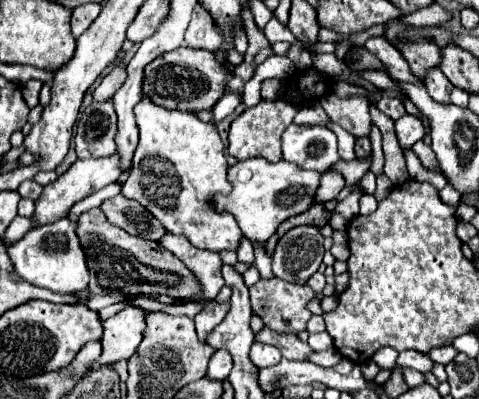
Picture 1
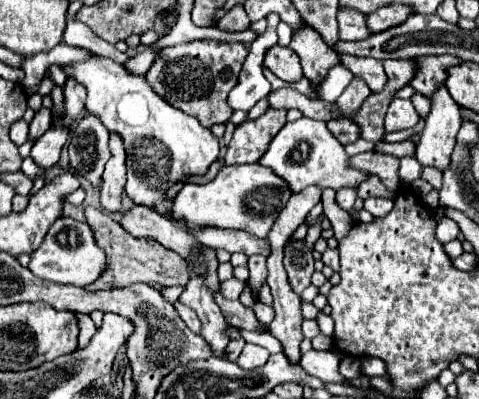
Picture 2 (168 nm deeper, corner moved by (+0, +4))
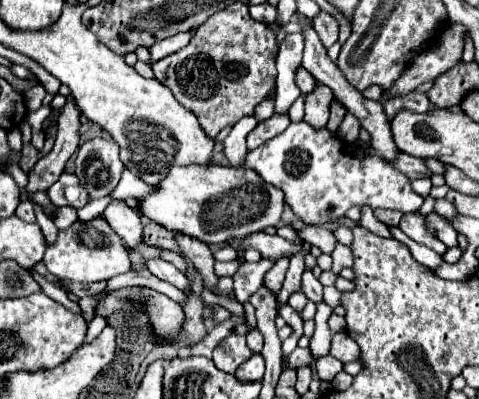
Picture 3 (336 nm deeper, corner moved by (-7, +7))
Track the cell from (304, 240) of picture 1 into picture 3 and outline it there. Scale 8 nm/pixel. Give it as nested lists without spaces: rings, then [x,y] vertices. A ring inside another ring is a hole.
[[[305,269],[305,271],[303,271],[301,291],[303,291],[303,293],[305,293],[305,297],[307,297],[307,299],[311,299],[313,303],[323,301],[323,287],[321,287],[321,283],[317,281],[317,277],[313,275],[313,271],[311,271],[311,269]]]

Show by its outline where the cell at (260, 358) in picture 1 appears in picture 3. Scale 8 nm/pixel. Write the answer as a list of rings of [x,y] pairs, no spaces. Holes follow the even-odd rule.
[[[255,353],[251,359],[247,359],[243,365],[239,365],[239,369],[235,371],[235,375],[243,381],[257,381],[261,379],[265,373],[265,359],[261,353]]]

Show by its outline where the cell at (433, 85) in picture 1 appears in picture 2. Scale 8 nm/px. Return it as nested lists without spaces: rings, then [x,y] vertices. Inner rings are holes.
[[[442,86],[432,96],[432,110],[416,144],[416,158],[422,166],[432,166],[444,172],[450,166],[450,154],[460,130],[460,108]]]

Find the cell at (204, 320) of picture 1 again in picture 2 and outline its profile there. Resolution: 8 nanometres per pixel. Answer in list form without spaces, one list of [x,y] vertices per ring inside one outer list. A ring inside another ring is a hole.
[[[230,278],[230,280],[226,280],[226,282],[220,284],[220,292],[228,300],[238,300],[238,296],[240,296],[240,292],[244,288],[246,288],[246,282],[242,282],[238,278]]]

